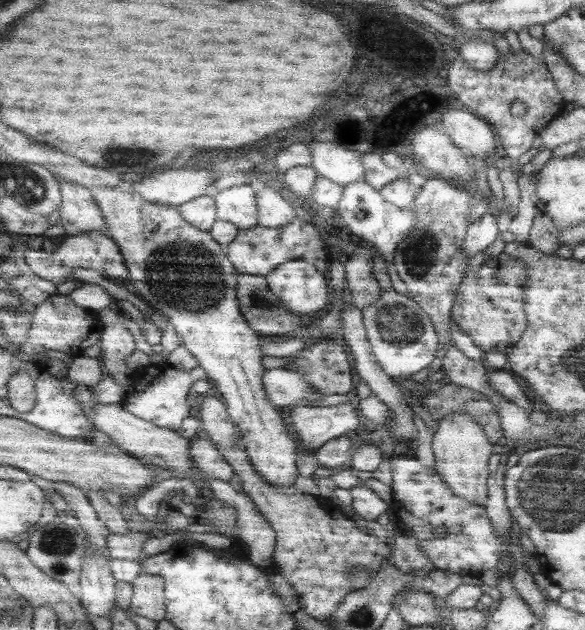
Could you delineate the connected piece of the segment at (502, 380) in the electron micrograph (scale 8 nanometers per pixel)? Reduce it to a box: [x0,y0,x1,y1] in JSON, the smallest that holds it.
[487,370,536,412]

